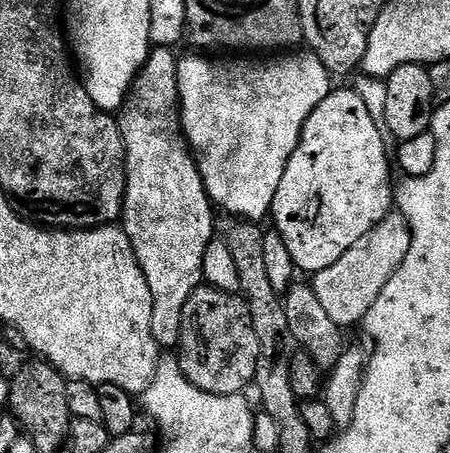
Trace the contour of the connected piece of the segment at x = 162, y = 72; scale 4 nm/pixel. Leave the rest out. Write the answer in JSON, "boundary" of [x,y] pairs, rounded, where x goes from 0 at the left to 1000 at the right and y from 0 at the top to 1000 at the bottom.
{"boundary":[[[376,106],[333,108],[260,260],[260,278],[278,320],[273,506],[300,556],[300,574],[327,618],[327,636],[336,636],[336,733],[358,768],[391,766],[402,753],[407,671],[416,671],[416,662],[424,662],[424,645],[433,645],[456,623],[451,565],[460,565],[460,547],[478,525],[478,457],[464,442],[464,426],[456,422],[447,373],[438,366],[438,351],[402,274],[396,121],[384,117]]]}

